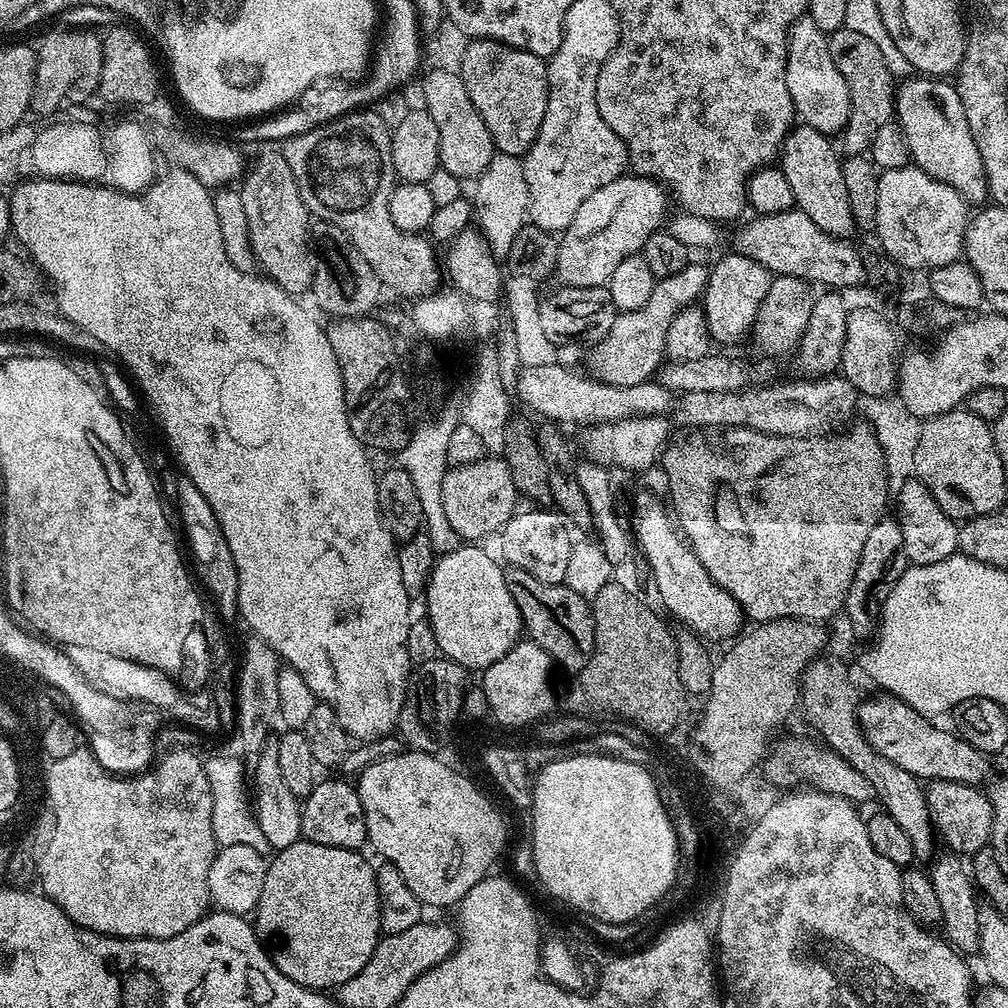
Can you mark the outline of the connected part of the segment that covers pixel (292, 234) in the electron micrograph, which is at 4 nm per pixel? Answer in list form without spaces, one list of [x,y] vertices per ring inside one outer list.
[[[283,151],[264,152],[253,164],[251,161],[238,191],[246,210],[250,246],[259,271],[291,296],[303,297],[303,292],[305,295],[312,286],[310,213],[302,202],[294,174],[290,174],[290,166],[286,166]]]

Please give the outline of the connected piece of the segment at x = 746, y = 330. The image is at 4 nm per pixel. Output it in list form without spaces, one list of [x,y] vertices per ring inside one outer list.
[[[739,254],[724,256],[716,265],[708,268],[708,284],[704,287],[702,307],[708,334],[717,345],[736,344],[747,337],[756,322],[758,306],[766,298],[766,290],[772,284],[772,276],[754,258]]]

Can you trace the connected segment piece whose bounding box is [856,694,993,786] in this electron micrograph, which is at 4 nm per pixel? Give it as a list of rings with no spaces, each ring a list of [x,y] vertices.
[[[878,694],[873,700],[865,699],[856,716],[860,720],[860,729],[866,734],[866,738],[870,742],[870,746],[874,746],[874,750],[878,750],[878,754],[882,754],[886,758],[890,758],[890,762],[894,762],[898,766],[902,766],[902,770],[910,770],[910,774],[914,774],[922,782],[931,782],[934,780],[949,780],[950,782],[962,782],[963,784],[983,785],[983,780],[987,781],[993,775],[992,764],[989,753],[979,752],[974,746],[970,746],[970,742],[966,742],[961,736],[957,736],[955,731],[939,728],[925,713],[920,712],[916,708],[911,708],[906,702],[902,702],[898,697],[889,694]]]

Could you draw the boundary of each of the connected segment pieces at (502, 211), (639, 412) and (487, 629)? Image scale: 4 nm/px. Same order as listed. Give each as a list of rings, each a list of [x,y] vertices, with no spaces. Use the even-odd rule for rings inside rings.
[[[493,153],[490,164],[477,177],[472,195],[473,215],[479,231],[487,239],[491,249],[498,256],[506,256],[514,235],[524,227],[528,213],[528,191],[523,165],[519,157],[504,153]]]
[[[558,362],[544,365],[525,365],[516,378],[515,395],[536,413],[550,422],[561,425],[584,424],[583,426],[614,423],[616,420],[635,416],[663,416],[667,408],[674,404],[674,393],[659,382],[649,382],[638,386],[610,386],[601,380],[593,380],[571,368],[564,368]]]
[[[461,546],[455,552],[443,553],[432,566],[432,576],[428,579],[426,589],[426,619],[434,630],[434,638],[438,638],[441,653],[469,670],[489,668],[491,664],[498,662],[498,658],[505,656],[522,636],[520,611],[518,606],[514,606],[514,598],[510,598],[510,590],[506,590],[504,568],[498,563],[495,555],[492,557],[480,548],[483,547]]]

